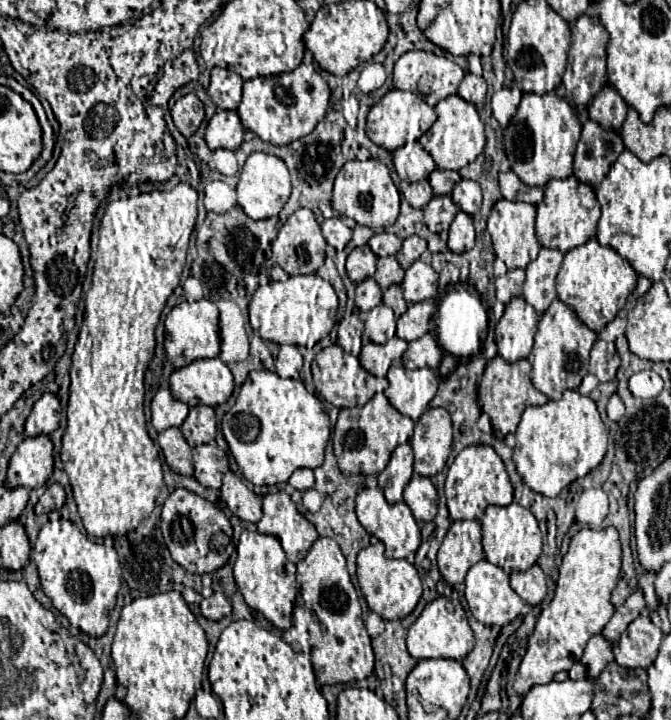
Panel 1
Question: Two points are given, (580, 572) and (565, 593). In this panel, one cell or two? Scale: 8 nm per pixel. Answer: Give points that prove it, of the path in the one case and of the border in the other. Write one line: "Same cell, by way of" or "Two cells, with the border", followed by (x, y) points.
Same cell, by way of (574, 583)

